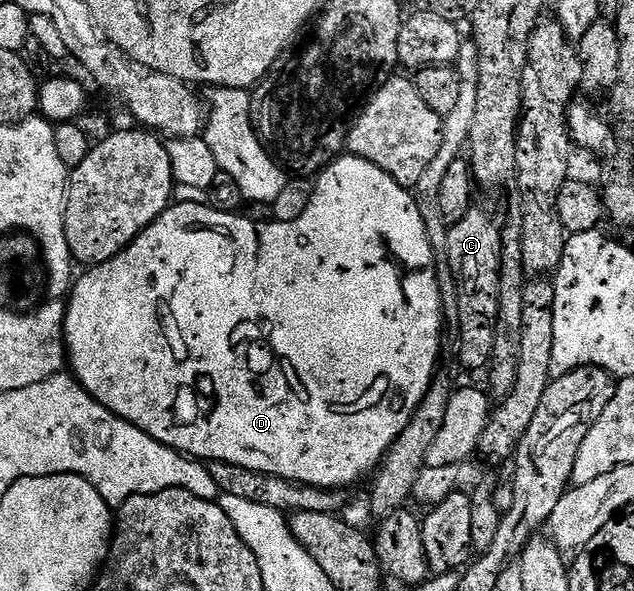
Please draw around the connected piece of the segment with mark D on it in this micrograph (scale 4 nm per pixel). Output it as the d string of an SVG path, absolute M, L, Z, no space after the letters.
M347 153L334 159L328 167L323 168L314 180L313 186L315 192L305 209L305 213L301 213L301 217L297 217L297 221L289 221L288 223L274 221L254 223L251 219L242 219L242 214L218 211L208 207L206 203L175 203L168 206L166 211L162 211L120 255L114 255L109 261L94 264L90 269L84 270L87 272L83 276L80 274L74 280L69 298L66 300L67 316L63 322L63 341L67 344L66 362L69 364L70 374L75 376L76 381L97 402L105 405L105 409L109 409L117 417L129 421L134 427L141 429L161 445L171 447L188 457L194 457L196 460L225 461L233 465L241 465L247 470L255 470L257 473L276 475L295 484L325 488L347 489L350 488L350 483L357 482L362 475L368 474L367 476L370 476L382 463L383 456L391 448L393 441L397 441L401 429L405 429L405 425L409 425L417 405L423 400L432 379L437 374L435 366L439 363L439 350L443 347L445 320L439 282L435 276L435 254L429 245L429 235L425 233L425 221L421 221L421 211L417 209L414 194L408 188L402 187L397 181L393 181L393 177L389 177L389 173L377 169L377 165Z

